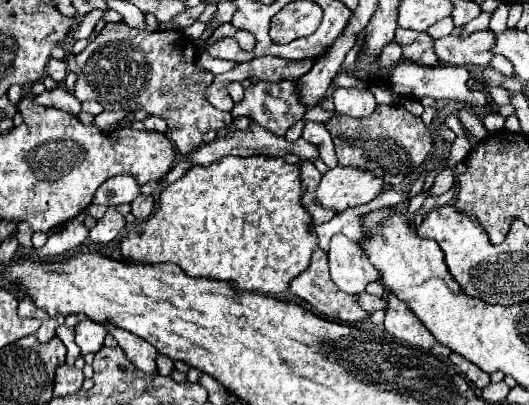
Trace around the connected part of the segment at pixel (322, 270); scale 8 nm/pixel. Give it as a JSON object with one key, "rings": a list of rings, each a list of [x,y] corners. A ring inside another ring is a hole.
{"rings":[[[316,248],[314,254],[312,254],[312,260],[310,260],[310,266],[300,274],[296,276],[288,290],[296,296],[300,296],[302,300],[306,300],[308,304],[312,304],[320,314],[324,314],[326,318],[334,320],[334,322],[342,322],[342,324],[354,324],[354,322],[360,322],[368,316],[366,310],[362,310],[362,306],[358,304],[358,296],[352,296],[352,294],[346,294],[342,290],[338,290],[332,280],[330,280],[330,274],[328,274],[328,258],[326,258],[326,252],[322,248]]]}

